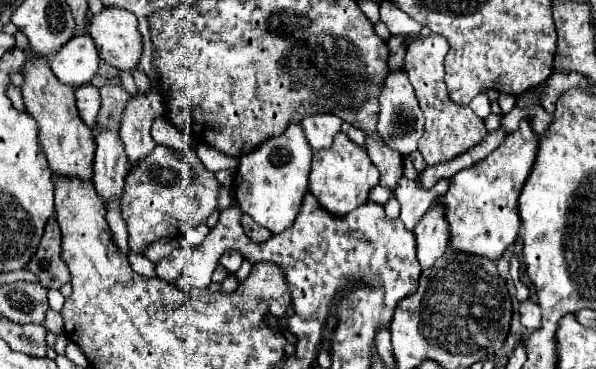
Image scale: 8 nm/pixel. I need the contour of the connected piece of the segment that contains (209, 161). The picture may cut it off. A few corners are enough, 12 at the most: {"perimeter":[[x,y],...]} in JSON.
{"perimeter":[[206,142],[198,144],[196,154],[212,172],[236,170],[240,158],[230,158]]}

